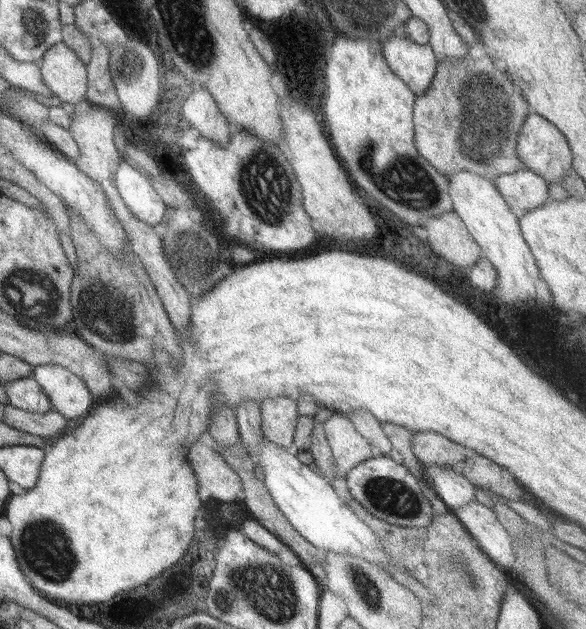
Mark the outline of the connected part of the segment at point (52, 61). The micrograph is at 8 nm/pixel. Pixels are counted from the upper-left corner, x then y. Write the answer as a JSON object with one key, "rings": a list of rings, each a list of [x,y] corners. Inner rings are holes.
{"rings":[[[63,40],[44,53],[39,68],[43,82],[63,103],[76,105],[86,101],[87,65]]]}

